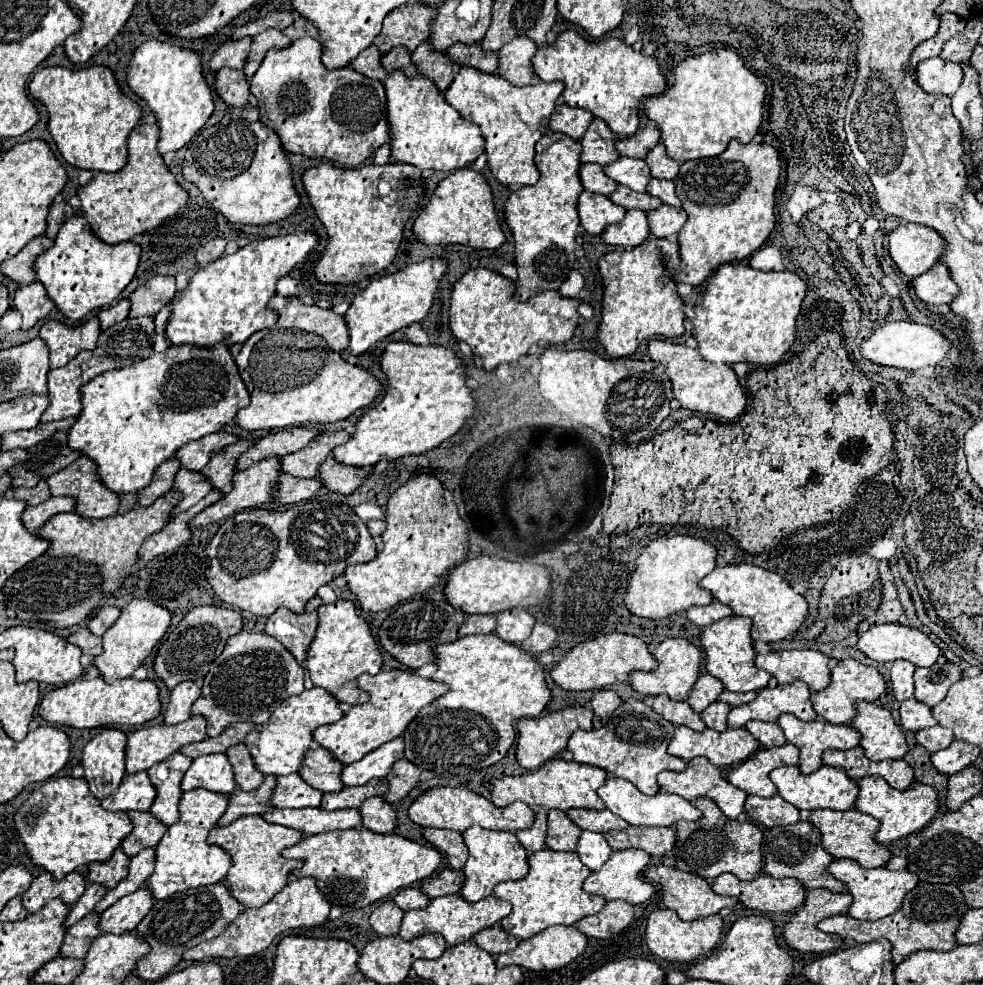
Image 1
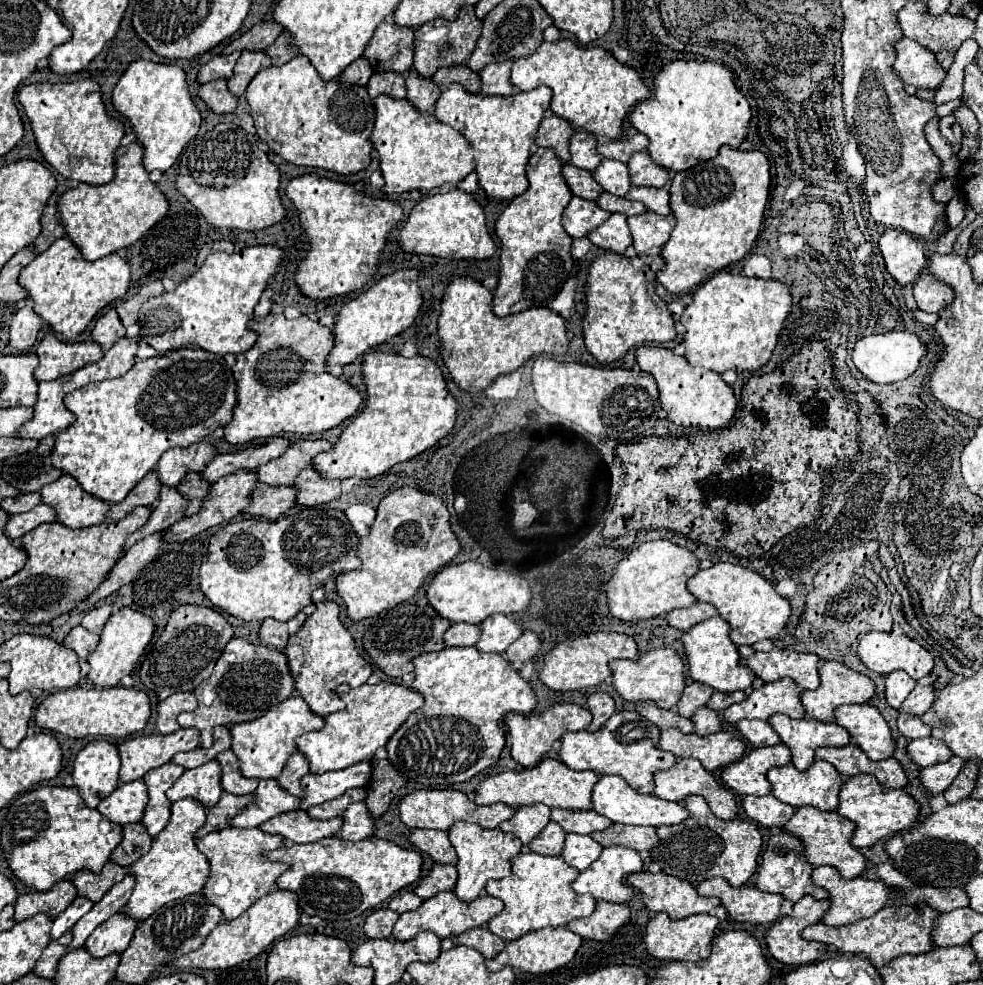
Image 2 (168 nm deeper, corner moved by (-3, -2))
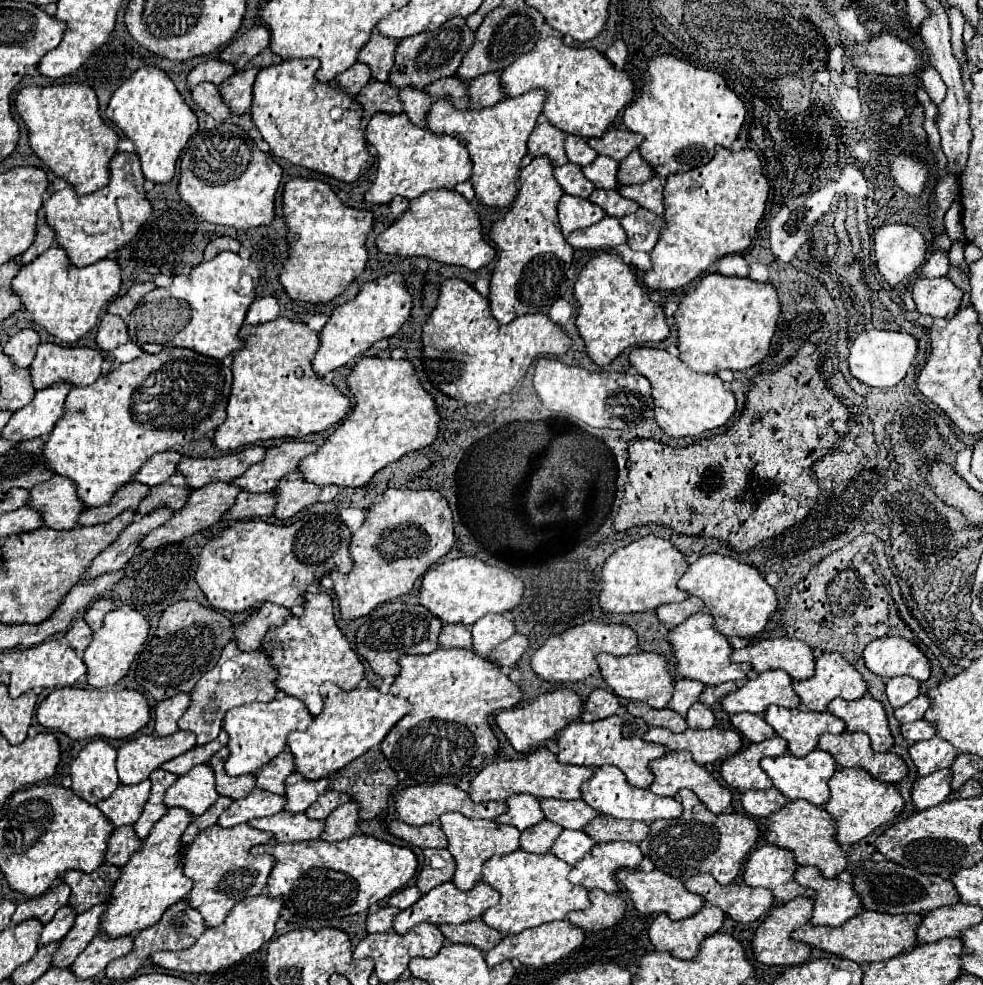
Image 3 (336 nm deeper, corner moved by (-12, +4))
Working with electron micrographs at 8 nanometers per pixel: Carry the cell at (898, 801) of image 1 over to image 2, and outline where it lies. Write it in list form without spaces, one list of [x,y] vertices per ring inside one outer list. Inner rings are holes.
[[[857,774],[857,776],[851,776],[845,780],[841,794],[839,794],[837,812],[857,824],[855,836],[853,836],[853,846],[867,848],[867,846],[877,844],[879,840],[895,836],[897,832],[913,828],[917,818],[919,818],[921,806],[903,788],[901,790],[887,790],[871,774]]]

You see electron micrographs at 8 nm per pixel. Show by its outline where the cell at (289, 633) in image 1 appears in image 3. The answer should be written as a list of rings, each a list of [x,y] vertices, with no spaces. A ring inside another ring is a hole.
[[[260,604],[256,608],[256,612],[242,624],[234,626],[234,640],[238,644],[238,648],[242,652],[250,652],[256,650],[262,642],[262,638],[266,636],[266,630],[270,626],[278,626],[284,624],[286,616],[290,616],[290,610],[276,606],[276,604]]]

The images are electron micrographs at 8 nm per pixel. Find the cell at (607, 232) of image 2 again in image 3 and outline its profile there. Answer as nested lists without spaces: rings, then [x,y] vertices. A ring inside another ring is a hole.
[[[604,216],[604,220],[600,220],[594,226],[582,228],[572,232],[566,242],[572,248],[586,248],[586,250],[600,250],[600,248],[614,248],[618,244],[626,242],[626,234],[622,232],[622,226],[618,224],[618,220]]]

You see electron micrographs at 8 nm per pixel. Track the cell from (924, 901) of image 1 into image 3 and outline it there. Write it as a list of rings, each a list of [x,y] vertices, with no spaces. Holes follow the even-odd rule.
[[[860,912],[854,918],[850,918],[848,922],[844,922],[838,928],[814,928],[812,924],[804,924],[798,930],[794,930],[790,934],[792,940],[804,942],[812,948],[830,952],[834,956],[840,958],[848,958],[854,960],[856,964],[870,964],[870,962],[878,962],[878,960],[890,960],[894,956],[898,956],[904,950],[912,950],[916,946],[916,936],[914,936],[914,928],[922,922],[920,914],[898,914],[898,916],[890,916],[890,914],[880,914],[880,912]]]

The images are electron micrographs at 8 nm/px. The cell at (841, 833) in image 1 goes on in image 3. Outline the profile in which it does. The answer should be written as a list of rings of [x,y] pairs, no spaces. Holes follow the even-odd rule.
[[[806,800],[788,802],[784,808],[768,816],[764,840],[772,846],[786,848],[794,854],[794,862],[800,866],[816,866],[824,878],[834,878],[846,866],[846,856],[840,844],[834,840],[834,820],[820,806],[808,804]]]

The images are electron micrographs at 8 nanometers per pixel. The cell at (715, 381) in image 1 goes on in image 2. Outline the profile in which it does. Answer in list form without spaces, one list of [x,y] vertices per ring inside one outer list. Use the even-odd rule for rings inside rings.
[[[639,346],[637,364],[657,380],[661,406],[667,410],[667,418],[671,422],[683,426],[723,428],[733,420],[737,412],[737,398],[721,374],[691,366],[685,356],[677,356],[673,350],[659,346]]]

